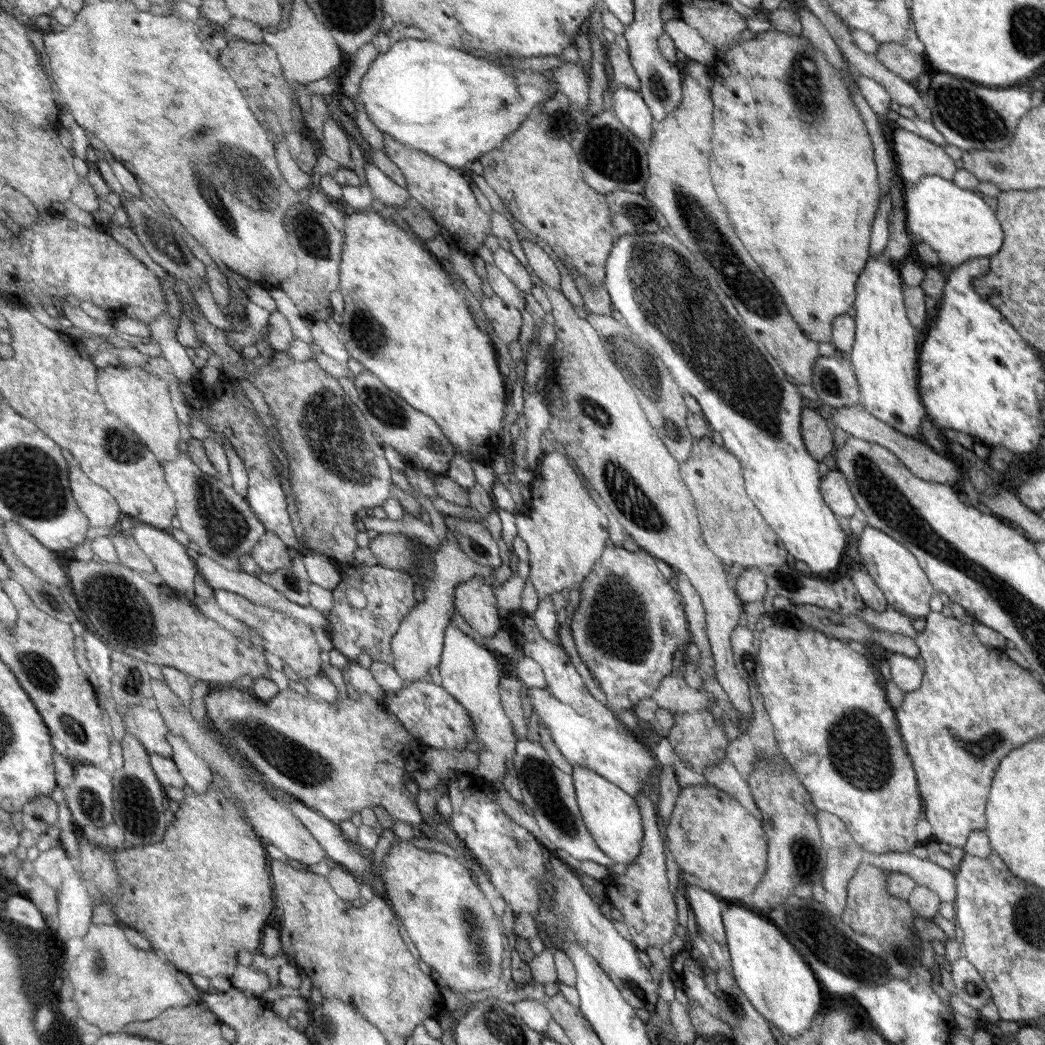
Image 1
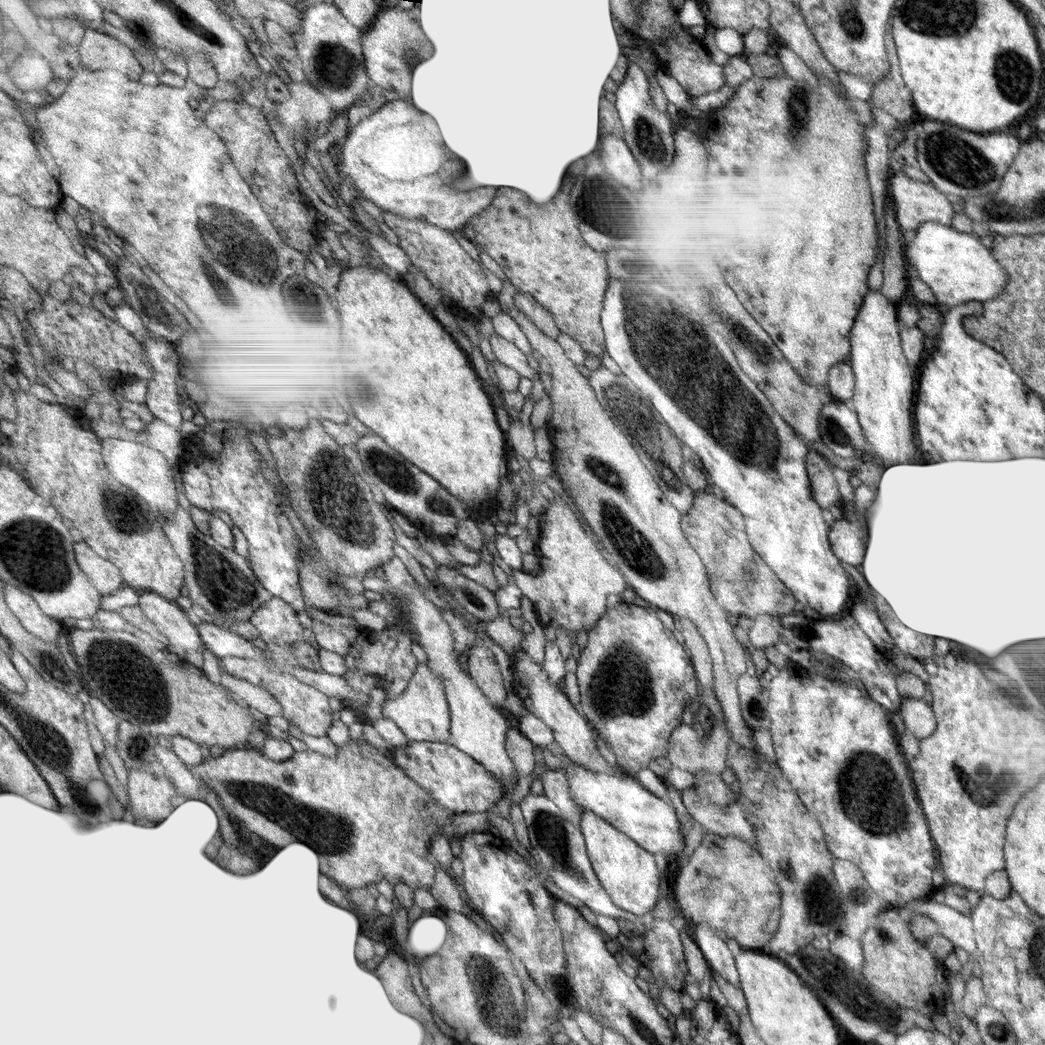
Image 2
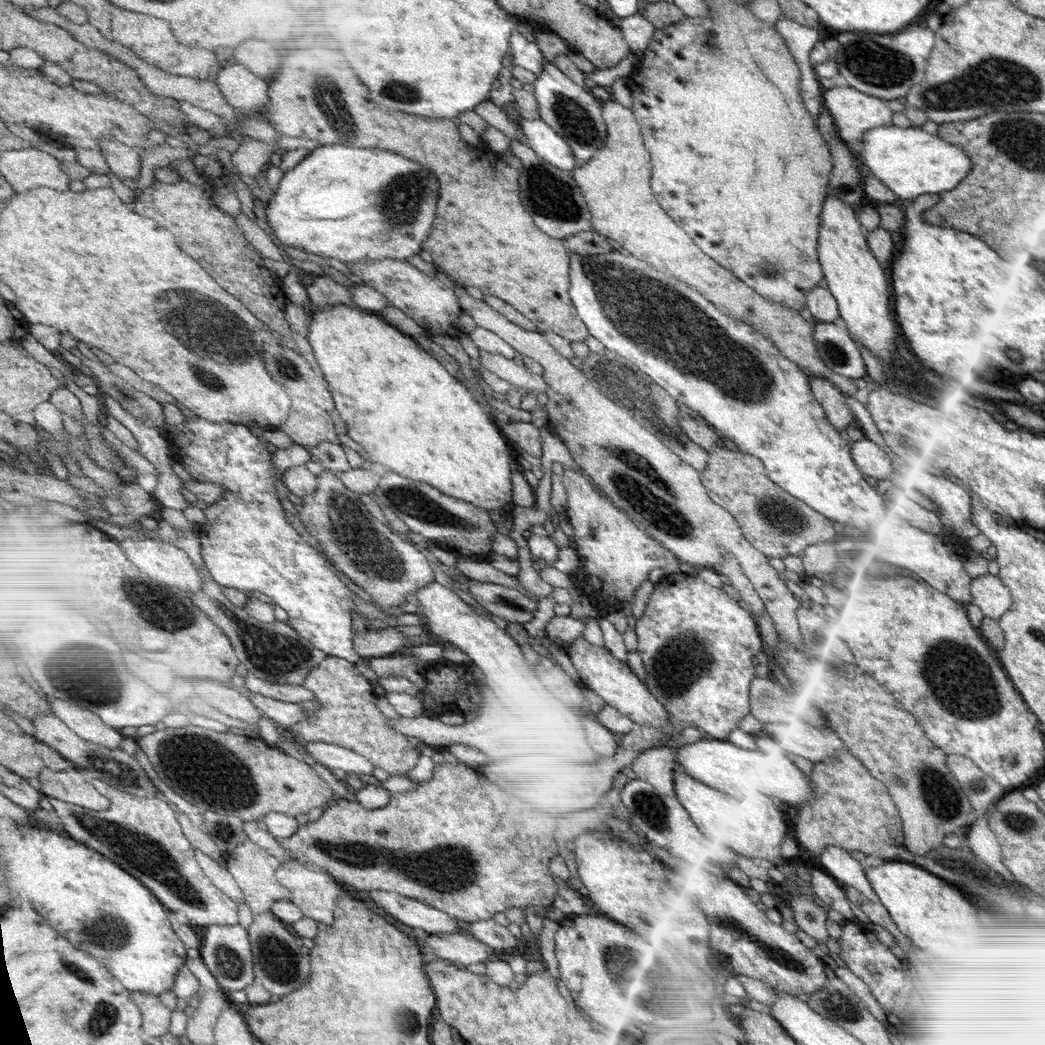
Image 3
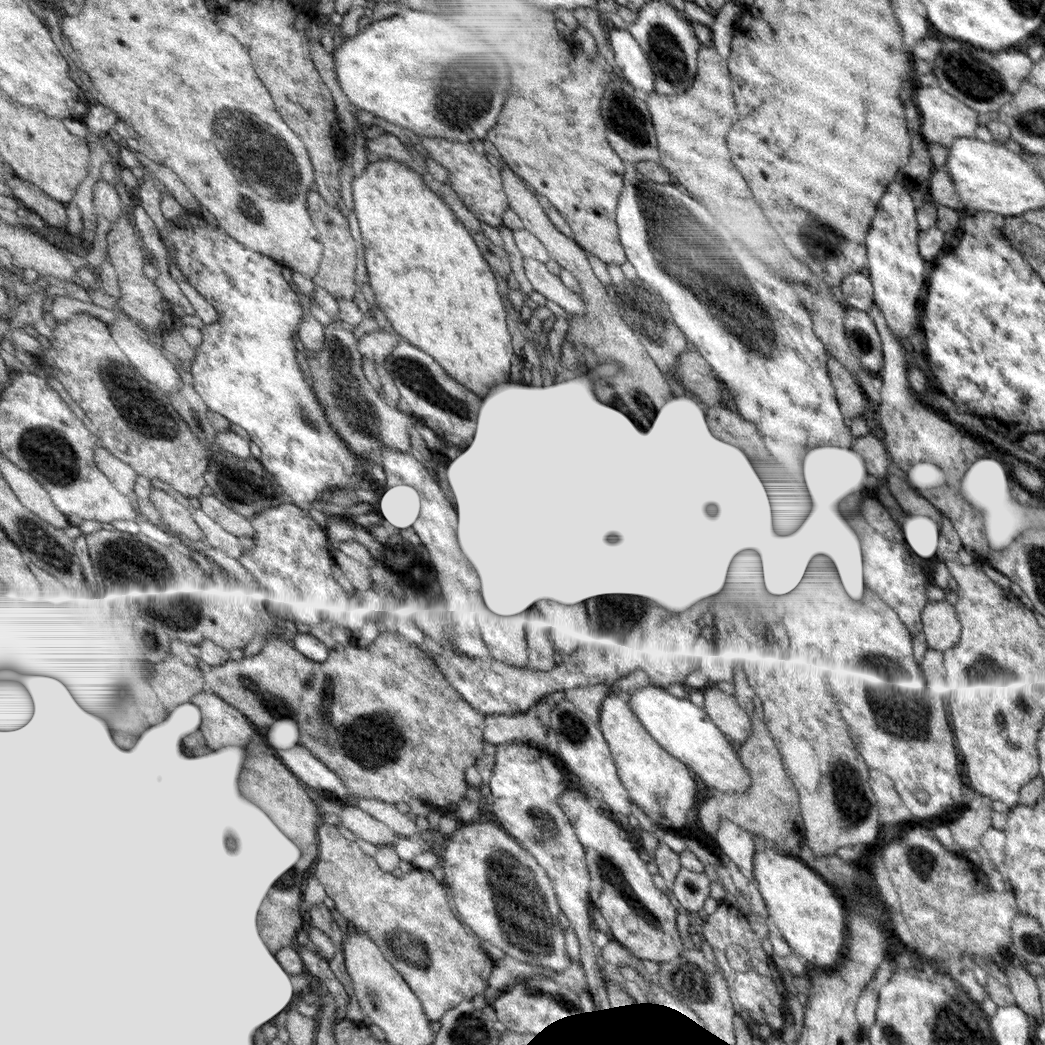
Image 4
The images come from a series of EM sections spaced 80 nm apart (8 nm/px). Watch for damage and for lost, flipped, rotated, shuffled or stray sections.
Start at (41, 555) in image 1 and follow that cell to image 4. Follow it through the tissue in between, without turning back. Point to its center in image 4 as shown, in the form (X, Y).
(27, 488)

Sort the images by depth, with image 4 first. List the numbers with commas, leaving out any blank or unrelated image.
4, 3, 2, 1

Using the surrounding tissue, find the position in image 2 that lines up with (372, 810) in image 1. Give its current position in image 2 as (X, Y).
(386, 872)

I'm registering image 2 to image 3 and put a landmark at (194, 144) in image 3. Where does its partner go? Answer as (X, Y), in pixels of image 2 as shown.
(273, 68)

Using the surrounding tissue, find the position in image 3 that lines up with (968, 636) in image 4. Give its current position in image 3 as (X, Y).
(1023, 596)

